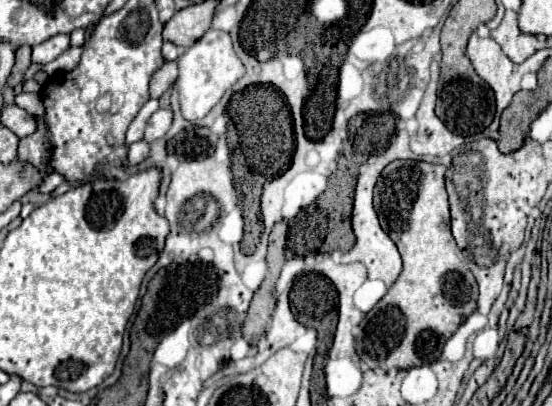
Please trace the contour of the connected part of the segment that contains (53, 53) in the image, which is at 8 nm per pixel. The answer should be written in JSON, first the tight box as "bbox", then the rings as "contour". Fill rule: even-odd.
{"bbox":[33,35,69,65],"contour":[[[57,35],[49,41],[43,41],[41,45],[33,47],[33,63],[47,65],[55,61],[65,49],[69,49],[69,35]]]}

